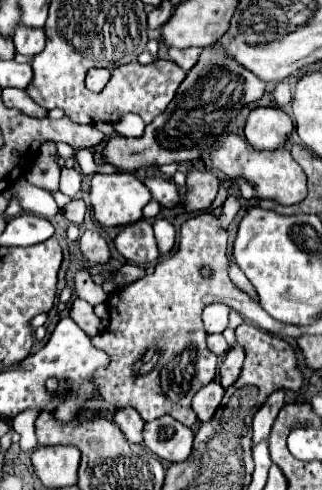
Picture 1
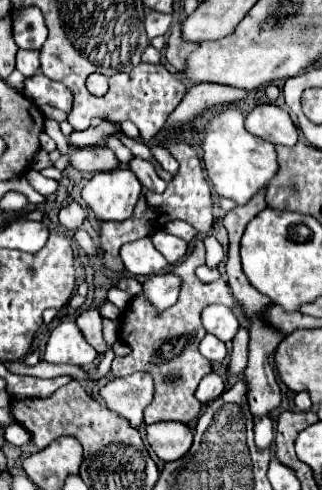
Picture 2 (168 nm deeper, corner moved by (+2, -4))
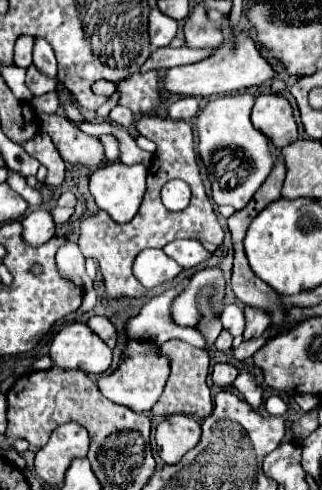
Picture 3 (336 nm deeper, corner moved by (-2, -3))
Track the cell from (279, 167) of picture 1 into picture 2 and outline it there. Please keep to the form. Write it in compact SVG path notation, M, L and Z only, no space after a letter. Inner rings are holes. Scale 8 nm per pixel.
M227 107L215 113L205 125L203 139L203 163L209 181L219 197L233 199L237 205L245 205L261 187L265 187L277 173L275 147L261 137L251 135L243 125L245 115L239 109Z

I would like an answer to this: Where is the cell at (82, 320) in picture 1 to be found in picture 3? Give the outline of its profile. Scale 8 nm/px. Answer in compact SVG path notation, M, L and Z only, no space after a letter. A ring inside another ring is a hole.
M91 316L87 320L87 326L109 346L113 348L115 346L115 340L117 340L117 332L113 328L113 324L105 318L105 316Z

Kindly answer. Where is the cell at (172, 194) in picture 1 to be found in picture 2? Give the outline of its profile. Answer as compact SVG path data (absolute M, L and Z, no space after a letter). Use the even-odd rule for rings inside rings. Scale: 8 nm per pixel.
M133 157L129 161L129 169L139 177L143 187L147 187L147 189L151 189L155 193L163 193L165 191L167 183L163 179L159 179L159 175L155 173L155 167L153 167L151 161L141 159L141 157Z

